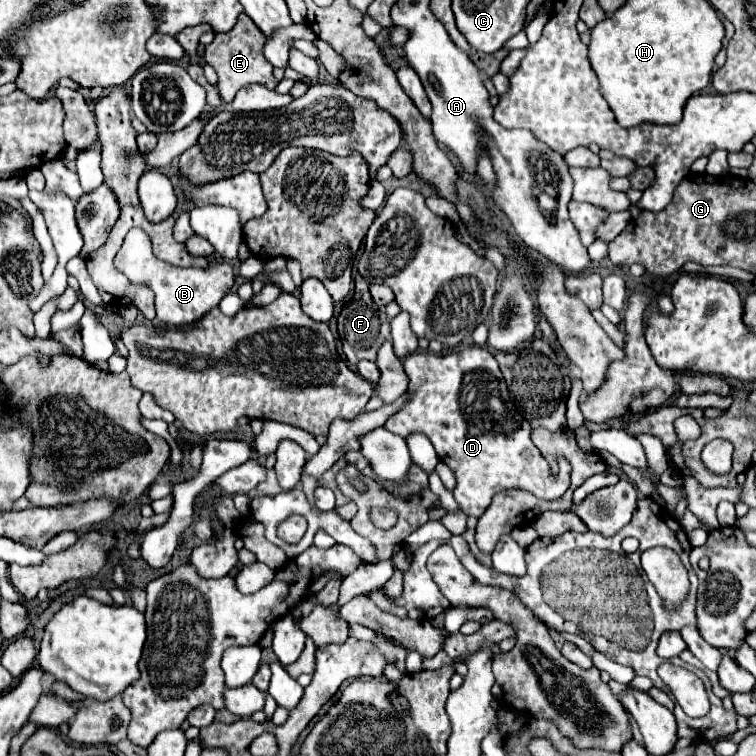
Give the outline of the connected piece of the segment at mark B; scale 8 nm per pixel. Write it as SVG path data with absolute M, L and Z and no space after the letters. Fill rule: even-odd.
M141 228L129 230L119 254L115 256L115 266L131 282L145 282L151 286L155 292L157 320L167 322L169 326L189 326L199 320L205 312L217 306L235 284L235 274L229 262L209 262L207 268L181 268L155 258L151 238Z

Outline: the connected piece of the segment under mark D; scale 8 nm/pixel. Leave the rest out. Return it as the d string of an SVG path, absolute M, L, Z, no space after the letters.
M467 346L461 352L445 356L433 352L415 352L403 362L403 366L409 376L411 400L407 402L407 406L403 406L403 410L399 410L387 420L385 428L403 438L411 432L421 432L431 440L439 458L445 464L449 464L457 476L457 488L453 490L453 496L459 508L467 516L479 518L491 504L491 498L507 488L527 490L541 500L559 500L567 492L569 474L571 474L569 462L561 464L557 476L551 474L547 460L539 454L539 450L533 446L529 438L532 431L531 424L515 410L515 404L509 398L507 384L499 370L499 364L485 346Z

